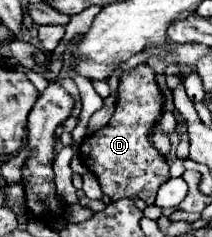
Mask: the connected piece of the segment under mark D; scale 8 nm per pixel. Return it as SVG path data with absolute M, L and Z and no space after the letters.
M142 63L134 71L126 71L120 77L116 111L106 127L88 135L80 145L82 163L98 177L104 195L112 201L122 197L138 197L148 205L154 205L156 193L162 183L170 179L168 165L154 145L148 143L148 133L156 125L162 113L162 91L154 79L154 71Z

